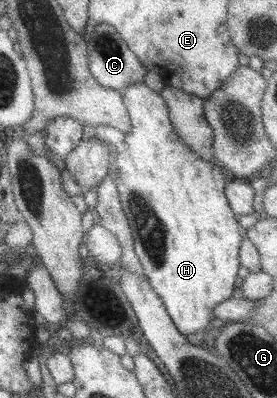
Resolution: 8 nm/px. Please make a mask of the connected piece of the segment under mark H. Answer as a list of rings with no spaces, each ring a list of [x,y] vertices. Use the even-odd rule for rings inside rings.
[[[138,82],[138,84],[132,84],[132,86],[126,86],[124,90],[120,91],[122,99],[124,100],[125,107],[127,108],[130,120],[131,129],[130,132],[125,133],[124,144],[125,150],[120,153],[115,151],[113,154],[113,161],[116,163],[117,178],[115,183],[123,213],[126,220],[130,225],[130,233],[132,233],[133,247],[142,265],[143,271],[150,286],[154,289],[154,292],[160,296],[170,318],[174,321],[176,328],[184,335],[202,333],[204,336],[208,336],[210,339],[211,327],[210,322],[215,319],[212,309],[225,300],[232,298],[232,292],[234,292],[234,286],[236,286],[236,277],[238,276],[238,270],[240,270],[239,261],[239,248],[240,243],[244,240],[244,231],[241,229],[240,223],[237,221],[237,214],[230,208],[225,195],[225,183],[228,180],[228,174],[222,171],[219,165],[208,162],[201,159],[193,150],[188,148],[186,143],[179,137],[176,132],[175,126],[169,117],[169,108],[164,103],[162,96],[159,93],[154,92],[144,83]]]

